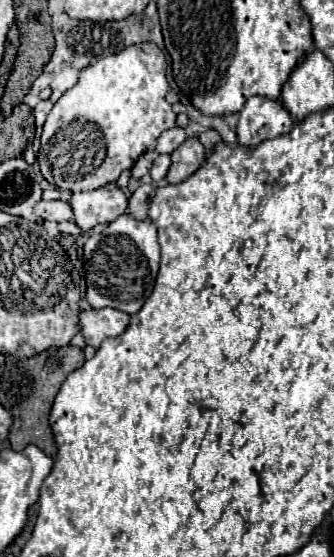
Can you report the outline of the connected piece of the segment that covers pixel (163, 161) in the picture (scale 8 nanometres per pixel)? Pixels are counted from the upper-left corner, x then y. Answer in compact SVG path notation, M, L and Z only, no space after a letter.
M158 156L154 160L154 166L150 170L150 176L152 176L154 182L160 182L162 178L166 178L168 170L170 170L170 156Z

